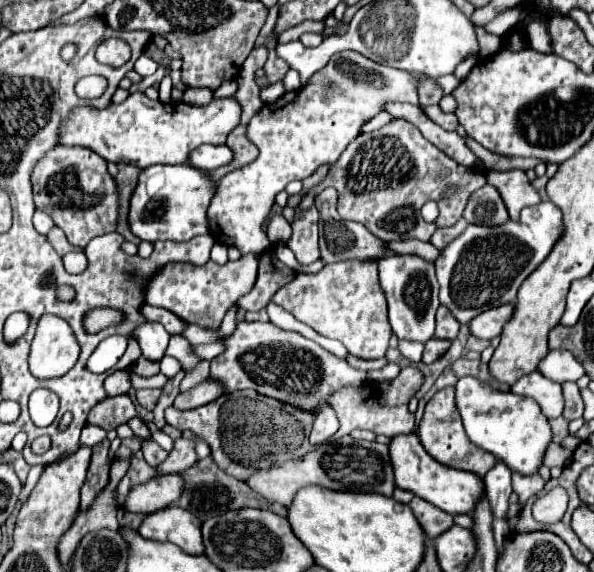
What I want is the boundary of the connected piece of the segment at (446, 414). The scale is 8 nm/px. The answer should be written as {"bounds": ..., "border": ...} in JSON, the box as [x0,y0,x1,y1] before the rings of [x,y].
{"bounds":[418,388,496,476],"border":[[[444,388],[440,392],[436,392],[426,408],[424,408],[424,416],[422,416],[422,422],[420,422],[420,428],[418,428],[418,438],[422,442],[422,446],[426,448],[426,452],[450,466],[450,468],[458,468],[458,470],[468,470],[468,472],[474,472],[478,476],[484,476],[488,470],[492,470],[496,466],[496,458],[484,450],[480,450],[478,446],[474,446],[466,432],[464,432],[464,426],[462,426],[462,416],[458,414],[458,406],[454,406],[454,388]]]}

